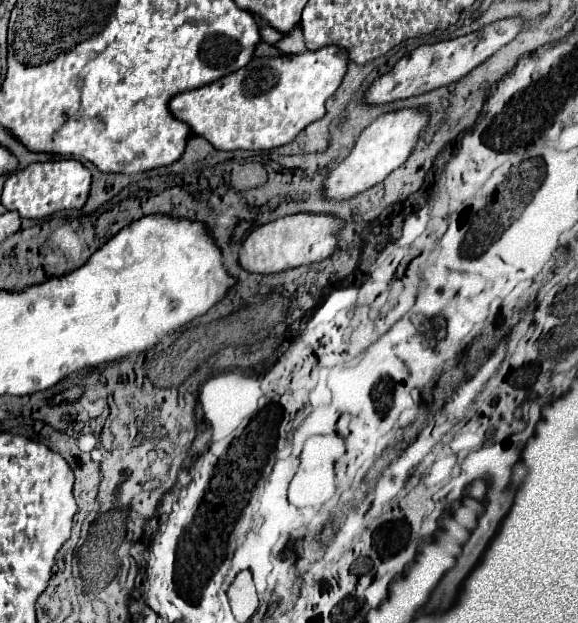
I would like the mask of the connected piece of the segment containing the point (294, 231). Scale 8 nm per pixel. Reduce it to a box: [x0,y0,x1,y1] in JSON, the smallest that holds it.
[239,213,343,273]

